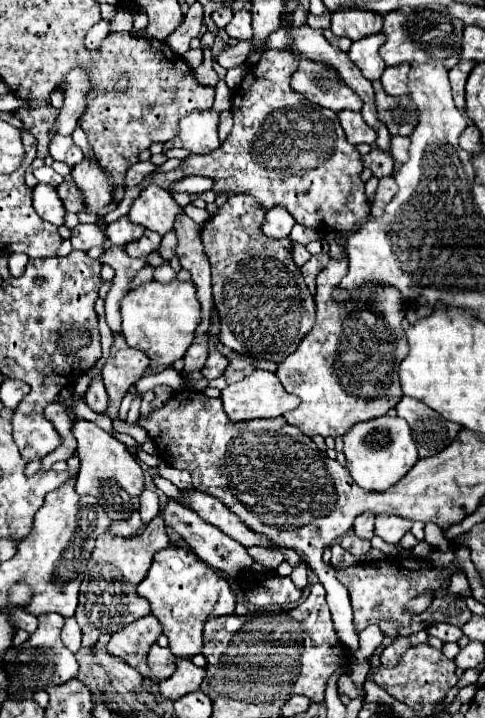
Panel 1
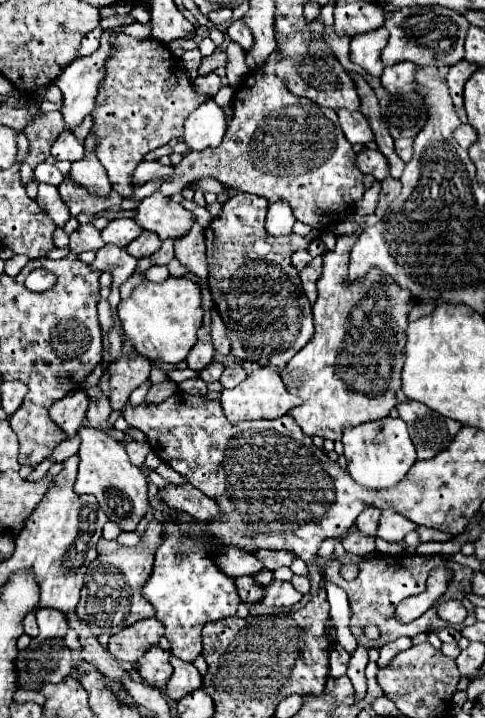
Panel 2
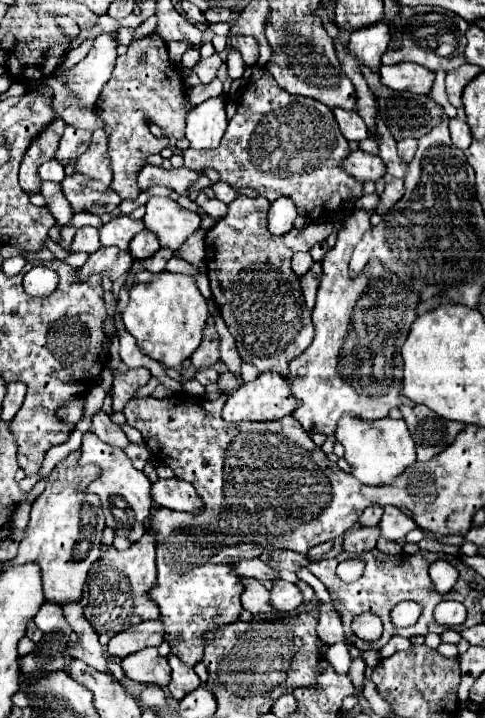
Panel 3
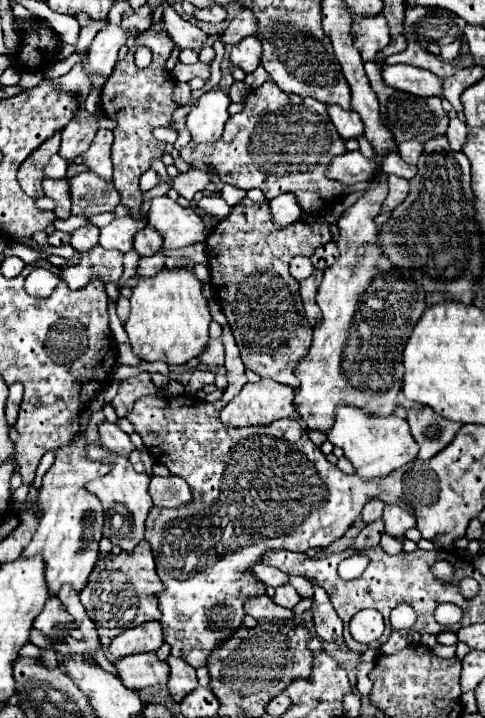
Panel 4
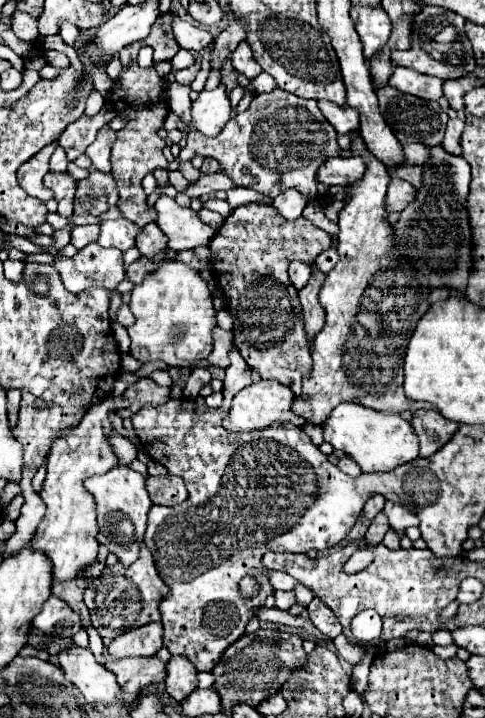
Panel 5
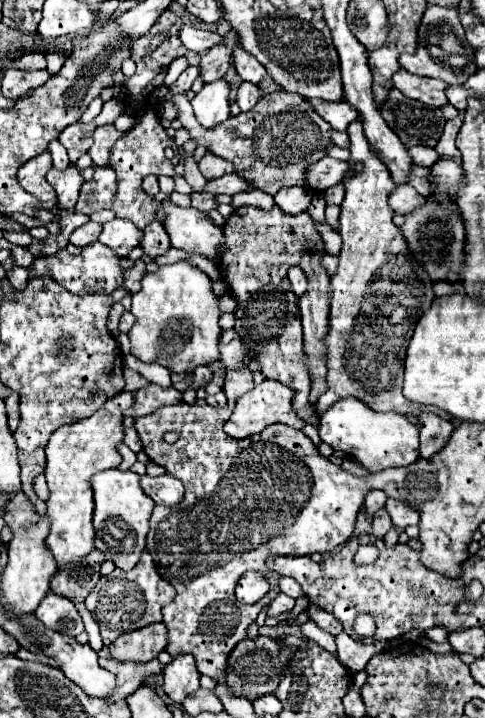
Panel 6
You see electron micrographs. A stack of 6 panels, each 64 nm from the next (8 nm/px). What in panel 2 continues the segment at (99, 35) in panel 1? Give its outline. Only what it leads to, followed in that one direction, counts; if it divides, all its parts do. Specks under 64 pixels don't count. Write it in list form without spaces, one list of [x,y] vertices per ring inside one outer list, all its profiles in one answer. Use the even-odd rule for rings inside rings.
[[[96,28],[92,32],[88,32],[84,38],[82,38],[82,44],[80,44],[80,54],[78,56],[88,56],[92,52],[96,52],[96,48],[100,46],[100,36],[102,36],[102,28]]]

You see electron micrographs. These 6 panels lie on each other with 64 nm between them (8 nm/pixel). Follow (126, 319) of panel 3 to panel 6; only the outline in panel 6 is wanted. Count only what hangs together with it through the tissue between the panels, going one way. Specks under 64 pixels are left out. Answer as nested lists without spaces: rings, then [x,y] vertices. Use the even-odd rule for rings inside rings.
[[[188,262],[160,266],[156,272],[144,274],[140,292],[132,296],[132,310],[130,312],[138,320],[130,330],[132,356],[136,356],[140,362],[146,362],[146,364],[156,362],[156,364],[168,368],[170,372],[182,374],[182,372],[194,370],[196,366],[206,366],[206,364],[220,360],[218,342],[220,342],[222,328],[220,328],[218,320],[222,316],[222,310],[218,306],[216,294],[212,292],[210,278],[202,270],[190,266]]]

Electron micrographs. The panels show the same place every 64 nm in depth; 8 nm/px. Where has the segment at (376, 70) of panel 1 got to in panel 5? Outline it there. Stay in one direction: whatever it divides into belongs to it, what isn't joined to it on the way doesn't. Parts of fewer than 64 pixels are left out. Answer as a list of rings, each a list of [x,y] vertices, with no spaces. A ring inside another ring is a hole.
[[[352,6],[350,18],[360,36],[360,42],[364,44],[364,56],[366,60],[370,60],[372,54],[384,48],[384,44],[388,42],[392,28],[390,18],[384,12],[384,8],[372,8],[372,6]]]

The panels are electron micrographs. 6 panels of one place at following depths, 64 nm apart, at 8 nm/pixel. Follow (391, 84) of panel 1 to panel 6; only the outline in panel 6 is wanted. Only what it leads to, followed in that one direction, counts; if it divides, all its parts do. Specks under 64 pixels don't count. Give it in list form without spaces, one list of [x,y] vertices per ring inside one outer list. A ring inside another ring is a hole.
[[[404,70],[394,74],[392,80],[394,80],[394,88],[398,88],[404,96],[408,96],[412,100],[418,100],[432,108],[442,108],[448,104],[446,94],[444,94],[444,90],[448,88],[446,82],[440,82],[434,78],[424,78],[424,76],[420,78],[420,76],[404,72]]]

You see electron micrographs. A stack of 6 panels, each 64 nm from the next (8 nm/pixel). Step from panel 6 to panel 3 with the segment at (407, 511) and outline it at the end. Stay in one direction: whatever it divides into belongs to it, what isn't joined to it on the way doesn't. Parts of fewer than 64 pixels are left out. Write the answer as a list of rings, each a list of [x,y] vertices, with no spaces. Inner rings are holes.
[[[396,506],[384,508],[382,520],[380,520],[380,530],[384,538],[390,538],[396,542],[396,540],[402,540],[414,528],[416,528],[416,522],[410,516],[406,516],[400,508]]]

